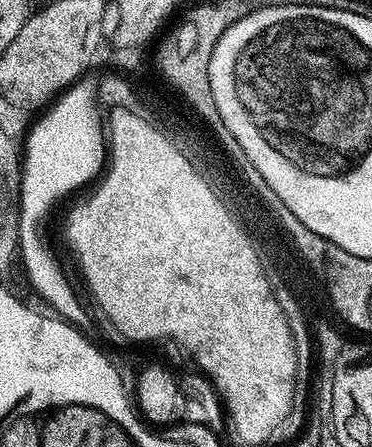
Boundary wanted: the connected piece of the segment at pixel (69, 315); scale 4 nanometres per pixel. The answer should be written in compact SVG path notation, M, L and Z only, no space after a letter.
M93 72L83 73L65 92L61 93L55 102L45 109L42 115L32 126L22 150L22 178L19 188L18 205L18 256L20 264L28 276L33 290L44 298L54 309L61 319L67 323L75 323L76 302L78 300L67 276L64 274L59 262L48 248L45 240L40 234L40 226L49 214L52 206L58 200L72 193L74 190L88 183L95 175L95 178L103 171L108 156L106 147L106 136L104 124L100 122L100 106L97 101L99 75Z

